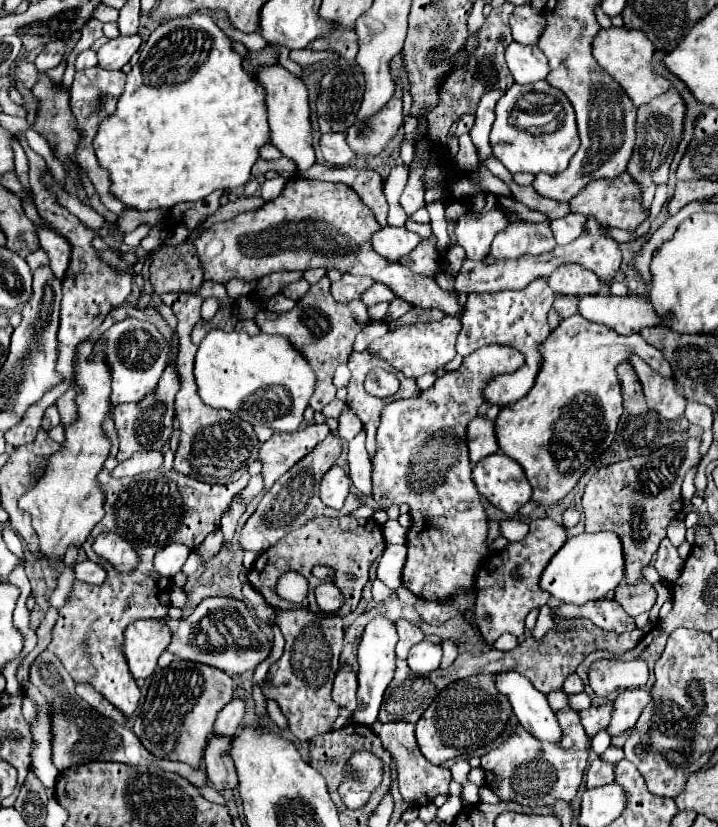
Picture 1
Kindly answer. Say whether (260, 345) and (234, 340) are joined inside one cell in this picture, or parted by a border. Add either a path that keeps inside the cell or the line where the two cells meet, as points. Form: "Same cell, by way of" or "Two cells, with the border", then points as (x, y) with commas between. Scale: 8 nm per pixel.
Same cell, by way of (236, 350)

